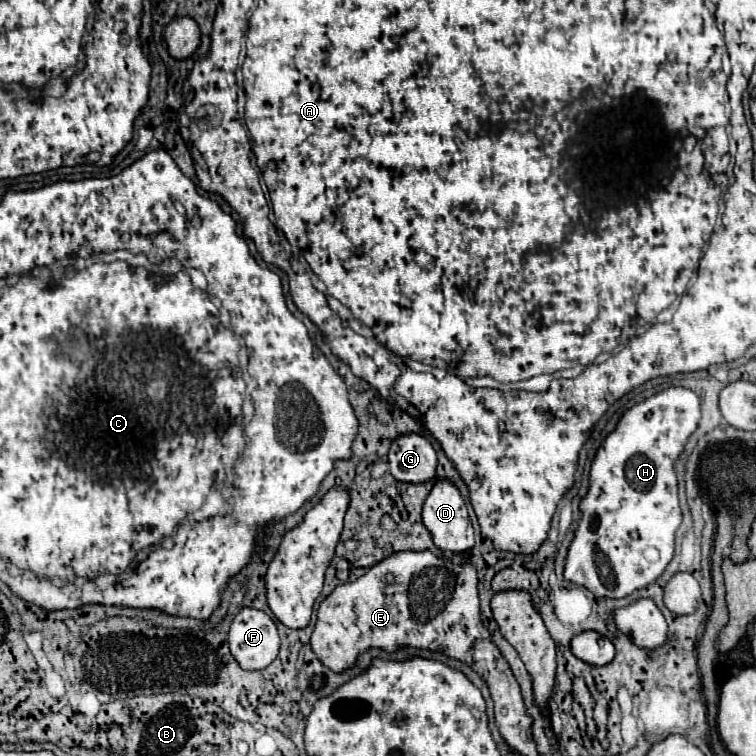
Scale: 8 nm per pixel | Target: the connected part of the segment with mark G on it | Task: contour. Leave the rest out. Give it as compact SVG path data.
M416 432L398 436L388 452L390 474L400 482L426 482L436 476L438 456L432 444Z

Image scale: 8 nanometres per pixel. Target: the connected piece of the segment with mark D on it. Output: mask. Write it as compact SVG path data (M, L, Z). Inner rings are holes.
M436 480L434 488L430 490L430 494L428 494L426 502L424 502L422 522L430 530L430 534L434 538L434 544L440 550L466 552L466 550L470 550L474 546L474 532L472 532L472 524L468 520L466 502L464 502L460 490L450 480Z

